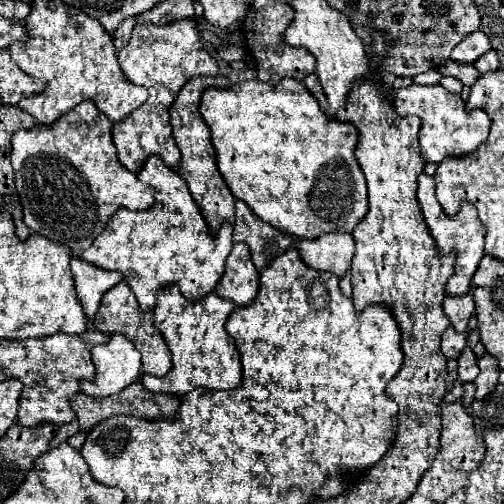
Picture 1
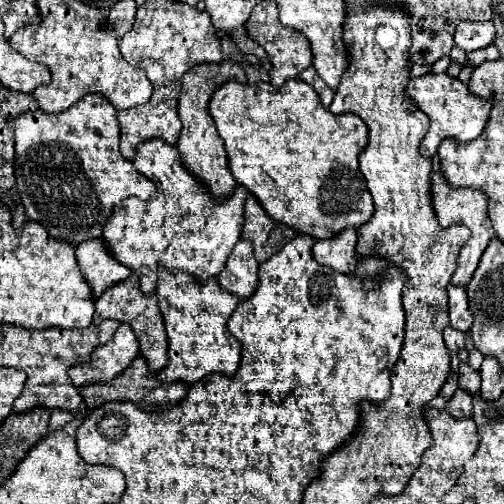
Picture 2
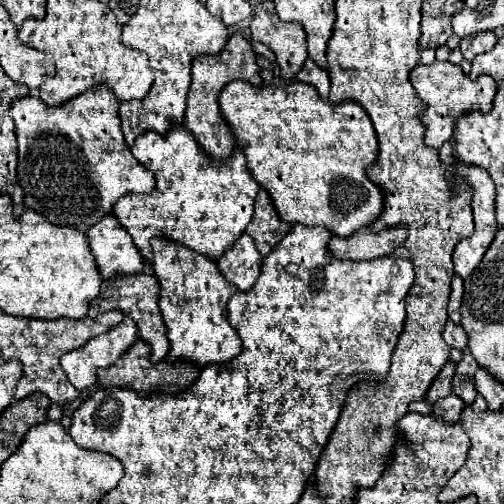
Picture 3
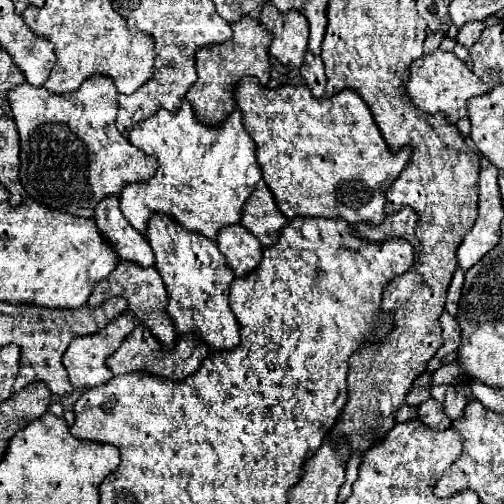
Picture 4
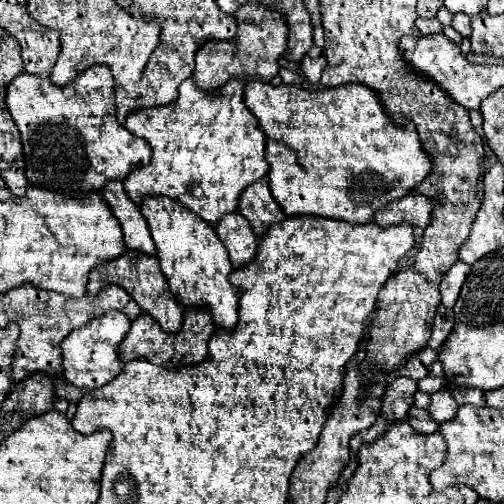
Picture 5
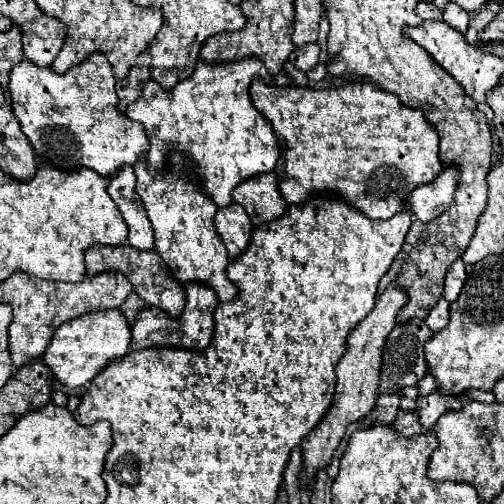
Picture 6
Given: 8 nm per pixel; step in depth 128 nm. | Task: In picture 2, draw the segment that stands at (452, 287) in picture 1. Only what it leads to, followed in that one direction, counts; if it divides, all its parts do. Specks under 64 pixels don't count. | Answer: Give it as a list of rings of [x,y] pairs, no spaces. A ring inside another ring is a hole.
[[[436,172],[430,176],[432,180],[432,188],[430,188],[430,194],[432,194],[432,208],[436,212],[436,218],[440,222],[442,228],[448,228],[448,222],[460,222],[464,224],[466,228],[470,228],[472,232],[472,238],[466,242],[466,246],[462,246],[460,250],[460,256],[458,256],[458,268],[450,280],[450,284],[454,286],[466,286],[480,262],[480,256],[482,252],[486,250],[490,238],[494,236],[492,232],[492,224],[488,222],[488,212],[486,212],[486,196],[480,192],[480,190],[472,190],[472,188],[450,188],[446,178],[442,176],[442,172]]]

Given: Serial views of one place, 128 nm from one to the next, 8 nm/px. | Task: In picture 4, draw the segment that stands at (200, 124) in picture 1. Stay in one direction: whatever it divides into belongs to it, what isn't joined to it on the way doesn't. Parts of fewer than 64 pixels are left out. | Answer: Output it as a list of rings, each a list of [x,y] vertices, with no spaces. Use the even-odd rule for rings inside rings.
[[[248,16],[232,24],[232,32],[234,34],[228,42],[204,46],[196,54],[198,80],[188,90],[186,98],[192,104],[198,122],[206,126],[218,126],[228,118],[228,114],[234,110],[234,88],[244,76],[256,76],[260,84],[266,84],[270,78],[270,60],[268,60],[270,32],[266,32],[258,20],[252,20]]]

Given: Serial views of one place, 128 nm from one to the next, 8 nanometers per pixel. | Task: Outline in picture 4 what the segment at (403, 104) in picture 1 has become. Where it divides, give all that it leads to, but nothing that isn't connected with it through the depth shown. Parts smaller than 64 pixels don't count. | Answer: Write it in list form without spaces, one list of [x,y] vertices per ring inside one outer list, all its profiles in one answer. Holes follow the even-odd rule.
[[[434,50],[428,56],[422,56],[420,60],[414,60],[410,66],[410,80],[408,80],[408,96],[426,114],[436,114],[444,112],[446,120],[456,124],[460,118],[464,118],[466,112],[466,102],[474,96],[482,96],[490,92],[494,86],[498,86],[498,80],[494,84],[486,84],[480,76],[476,76],[462,60],[454,56],[454,52],[442,52]]]

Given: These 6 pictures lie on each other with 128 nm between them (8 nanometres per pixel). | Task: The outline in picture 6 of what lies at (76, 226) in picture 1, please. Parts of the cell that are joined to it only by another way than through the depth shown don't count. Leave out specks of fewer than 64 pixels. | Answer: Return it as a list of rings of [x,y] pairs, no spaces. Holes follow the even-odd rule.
[[[96,52],[84,64],[70,68],[66,74],[56,74],[52,68],[40,68],[28,60],[16,64],[10,72],[10,94],[12,94],[12,110],[20,120],[22,132],[28,136],[36,160],[40,166],[54,166],[58,170],[70,172],[74,168],[90,168],[96,174],[110,178],[124,166],[134,166],[140,156],[148,152],[148,136],[142,124],[132,122],[128,116],[118,112],[118,96],[116,96],[116,78],[110,70],[110,62],[106,54]]]

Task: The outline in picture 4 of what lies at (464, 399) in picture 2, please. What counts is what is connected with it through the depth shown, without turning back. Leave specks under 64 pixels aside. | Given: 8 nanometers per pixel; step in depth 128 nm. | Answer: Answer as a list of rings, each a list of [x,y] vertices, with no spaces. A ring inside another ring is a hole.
[[[434,398],[418,406],[418,420],[422,420],[428,428],[434,430],[448,430],[452,426],[448,416],[444,416],[444,404]]]

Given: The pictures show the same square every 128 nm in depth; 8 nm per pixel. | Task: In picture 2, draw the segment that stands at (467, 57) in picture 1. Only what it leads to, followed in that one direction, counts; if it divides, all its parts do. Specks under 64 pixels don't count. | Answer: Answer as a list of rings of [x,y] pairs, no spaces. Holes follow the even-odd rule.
[[[492,20],[490,22],[460,22],[460,26],[456,28],[454,42],[464,52],[474,52],[474,50],[490,46],[494,40],[494,34],[496,30]]]

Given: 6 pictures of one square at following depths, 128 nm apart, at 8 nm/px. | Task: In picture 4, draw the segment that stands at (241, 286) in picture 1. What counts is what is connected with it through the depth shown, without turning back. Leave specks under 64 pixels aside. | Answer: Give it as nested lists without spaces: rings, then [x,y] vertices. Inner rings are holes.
[[[226,226],[218,234],[218,250],[224,254],[234,276],[248,276],[262,260],[262,246],[244,226]]]

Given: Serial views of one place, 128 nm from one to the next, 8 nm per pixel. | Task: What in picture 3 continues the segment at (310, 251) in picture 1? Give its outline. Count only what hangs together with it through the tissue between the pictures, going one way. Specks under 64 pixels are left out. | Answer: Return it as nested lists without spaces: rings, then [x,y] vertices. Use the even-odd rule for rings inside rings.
[[[394,226],[382,232],[370,232],[368,228],[360,228],[348,238],[332,236],[328,246],[332,256],[338,256],[340,260],[374,260],[402,246],[406,236],[408,230],[404,226]]]

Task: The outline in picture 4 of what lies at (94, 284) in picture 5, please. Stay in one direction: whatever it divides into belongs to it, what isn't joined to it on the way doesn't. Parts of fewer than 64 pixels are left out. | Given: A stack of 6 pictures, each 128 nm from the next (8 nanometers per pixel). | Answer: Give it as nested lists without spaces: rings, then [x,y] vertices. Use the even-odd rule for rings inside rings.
[[[120,262],[106,280],[98,282],[88,306],[96,308],[98,304],[104,304],[104,300],[112,298],[112,296],[122,296],[128,300],[128,310],[144,324],[150,328],[150,332],[160,340],[160,344],[164,344],[164,348],[172,348],[172,344],[176,344],[176,328],[172,324],[172,320],[166,314],[166,302],[168,302],[168,294],[164,288],[164,282],[158,274],[158,270],[154,266],[150,268],[142,268],[138,264],[132,262]]]

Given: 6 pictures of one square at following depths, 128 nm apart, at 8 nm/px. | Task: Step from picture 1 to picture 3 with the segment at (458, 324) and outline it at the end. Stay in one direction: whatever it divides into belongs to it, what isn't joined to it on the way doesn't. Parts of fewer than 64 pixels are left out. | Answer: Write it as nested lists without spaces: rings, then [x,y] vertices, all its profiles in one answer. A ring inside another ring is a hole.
[[[452,278],[452,292],[448,302],[448,316],[454,324],[460,324],[460,306],[462,306],[462,278]]]

